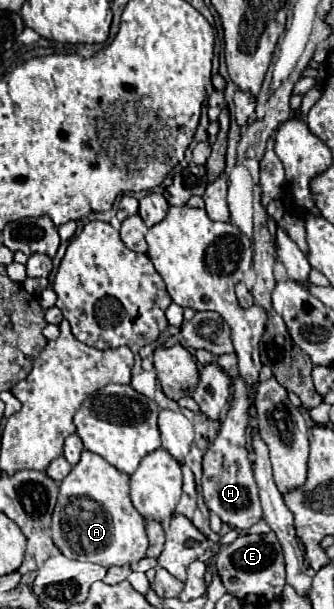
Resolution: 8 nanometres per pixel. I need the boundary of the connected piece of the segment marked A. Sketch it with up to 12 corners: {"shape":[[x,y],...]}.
{"shape":[[84,450],[52,540],[104,568],[146,556],[130,476]]}

